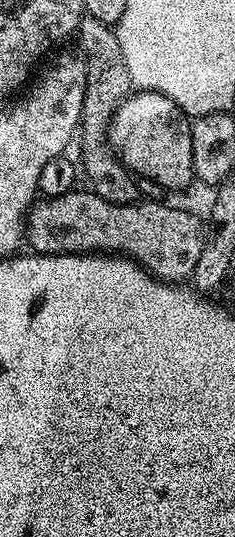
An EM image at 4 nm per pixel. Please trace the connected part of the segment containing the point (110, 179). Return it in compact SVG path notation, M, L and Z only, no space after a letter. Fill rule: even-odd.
M85 17L79 23L78 47L83 51L87 59L87 80L85 81L85 101L83 102L83 118L81 120L81 130L77 135L77 147L83 150L83 165L81 161L81 171L89 182L90 190L94 191L97 197L105 197L105 201L113 201L117 205L129 205L140 202L140 184L132 171L115 156L109 142L109 128L111 126L111 114L127 100L127 96L132 94L131 78L129 69L125 65L125 56L121 53L121 41L117 41L115 27L110 23L102 23L96 19Z

